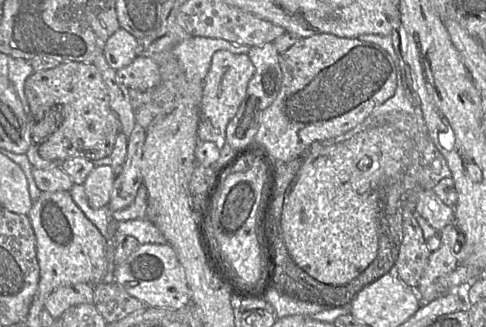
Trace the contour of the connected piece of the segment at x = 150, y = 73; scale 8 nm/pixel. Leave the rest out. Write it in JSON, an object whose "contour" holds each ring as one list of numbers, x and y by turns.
{"contour":[[137,56,131,64,116,73,118,82,129,90,145,91,157,86,161,81,159,65,144,56]]}

